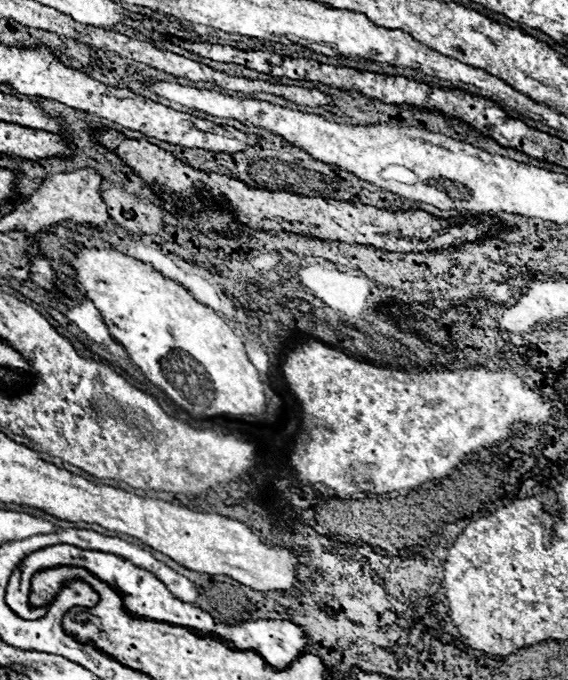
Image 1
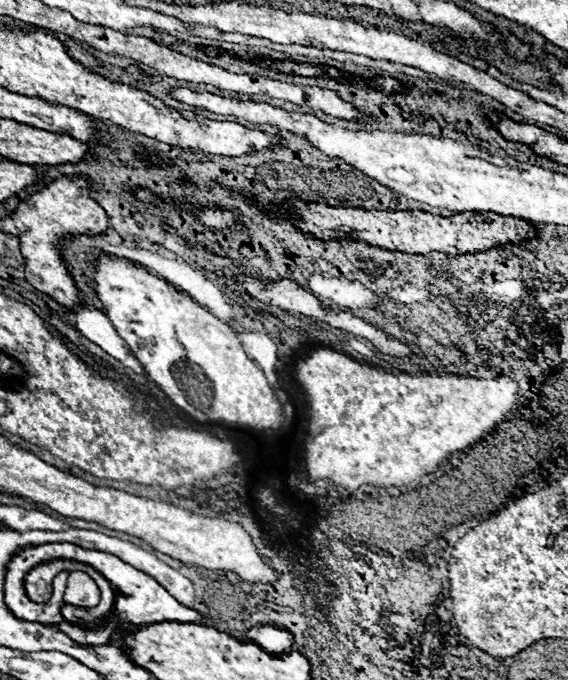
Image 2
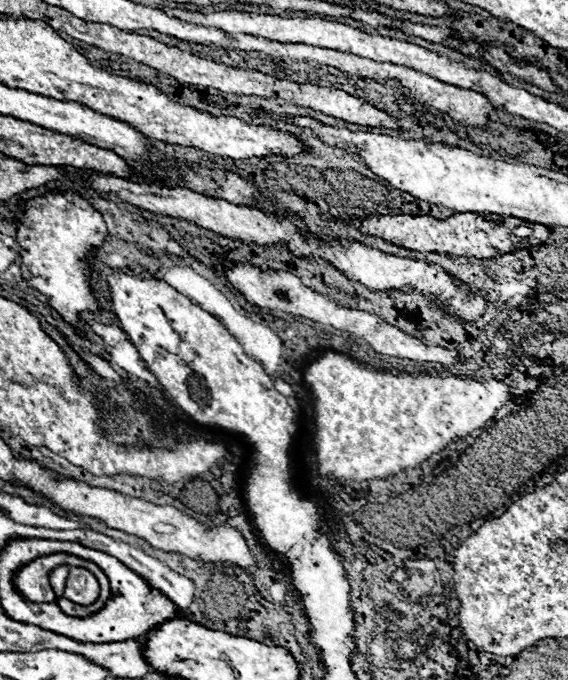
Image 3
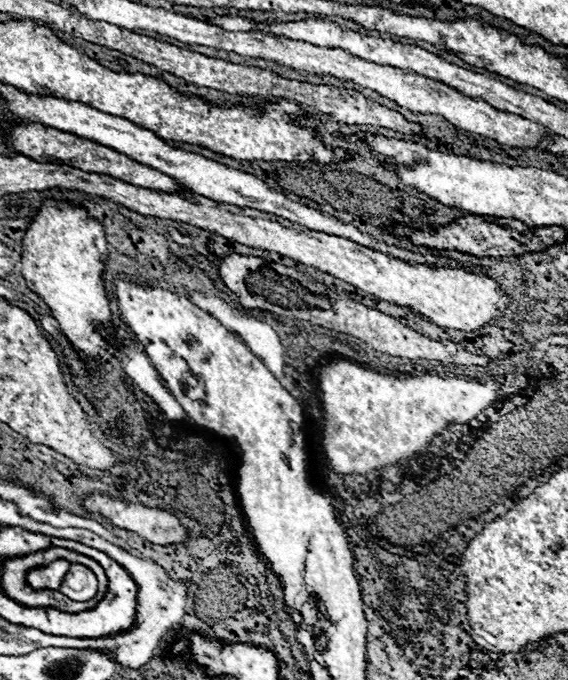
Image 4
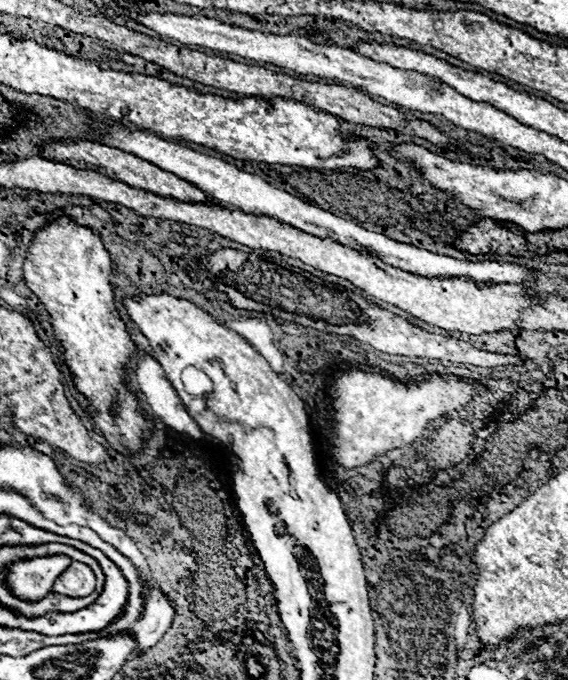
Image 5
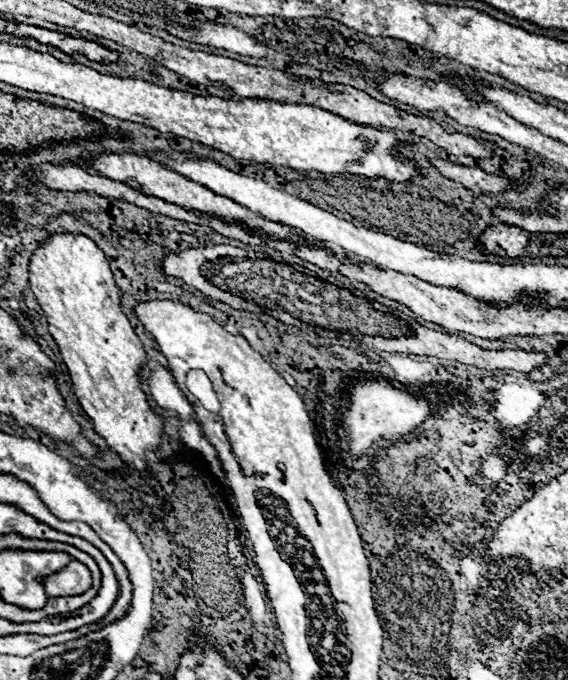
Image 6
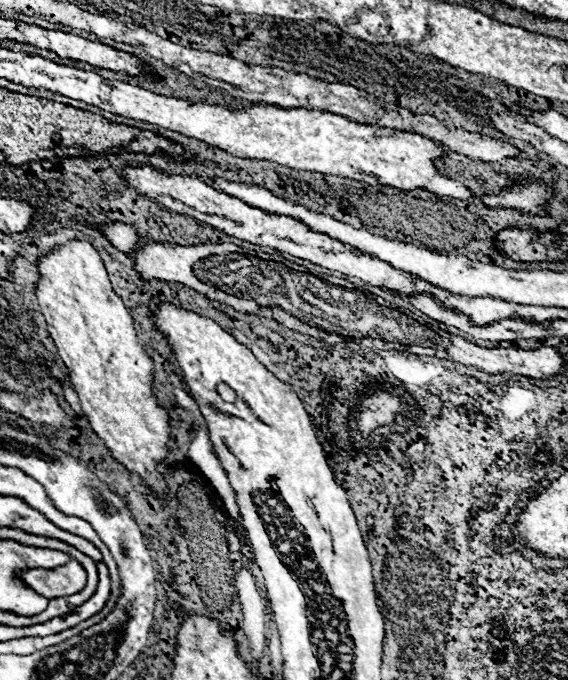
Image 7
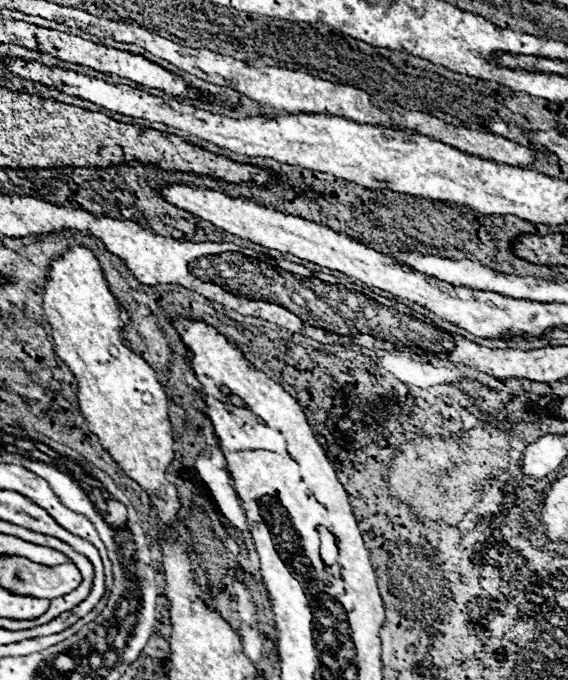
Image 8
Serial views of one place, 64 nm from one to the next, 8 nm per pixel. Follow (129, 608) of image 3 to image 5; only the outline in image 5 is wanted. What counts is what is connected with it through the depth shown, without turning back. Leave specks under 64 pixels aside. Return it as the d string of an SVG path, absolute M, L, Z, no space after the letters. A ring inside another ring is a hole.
M68 540L68 546L74 546L76 550L96 558L106 574L104 592L100 594L96 604L88 606L88 632L100 632L114 618L118 618L122 614L122 608L128 602L128 582L122 576L122 572L116 568L116 564L110 558L106 558L104 552L92 548L90 544L84 544L80 540Z

